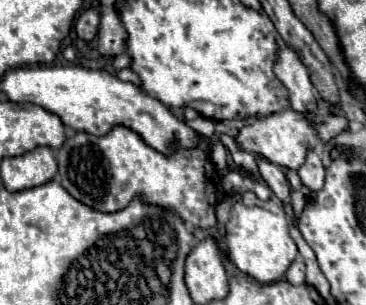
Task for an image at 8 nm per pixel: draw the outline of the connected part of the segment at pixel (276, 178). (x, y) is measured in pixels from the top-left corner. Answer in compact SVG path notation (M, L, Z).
M256 156L256 164L258 164L258 170L260 170L262 178L266 180L266 184L274 190L274 194L280 200L288 202L290 200L290 184L288 184L288 180L284 176L284 170L280 166L264 160L262 156Z

